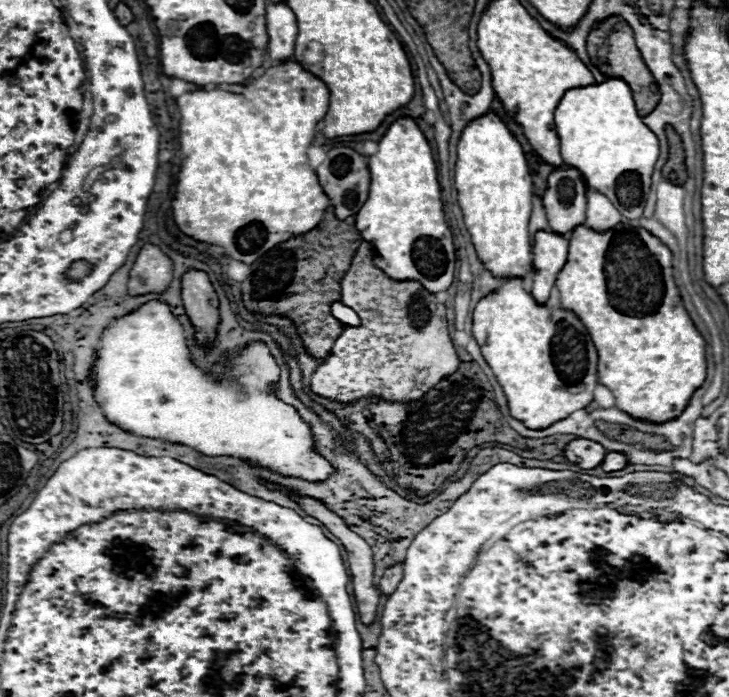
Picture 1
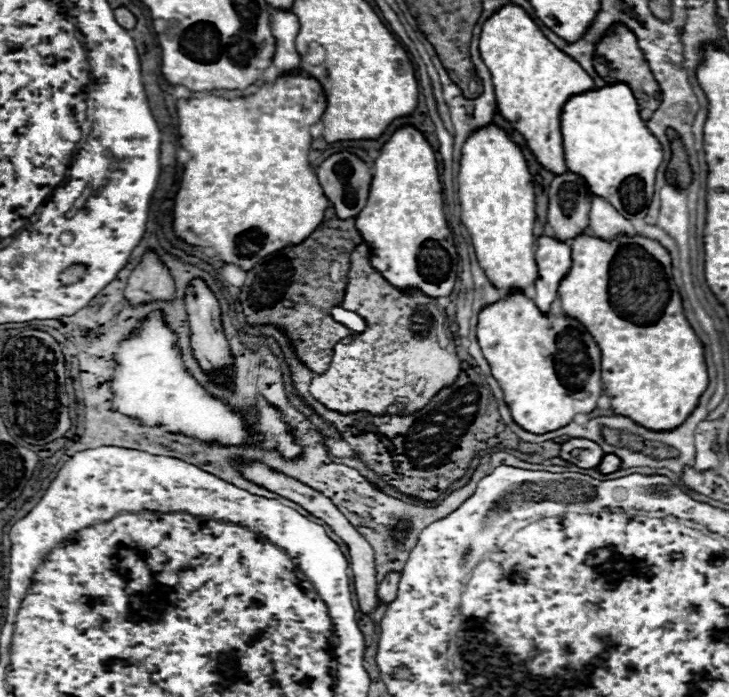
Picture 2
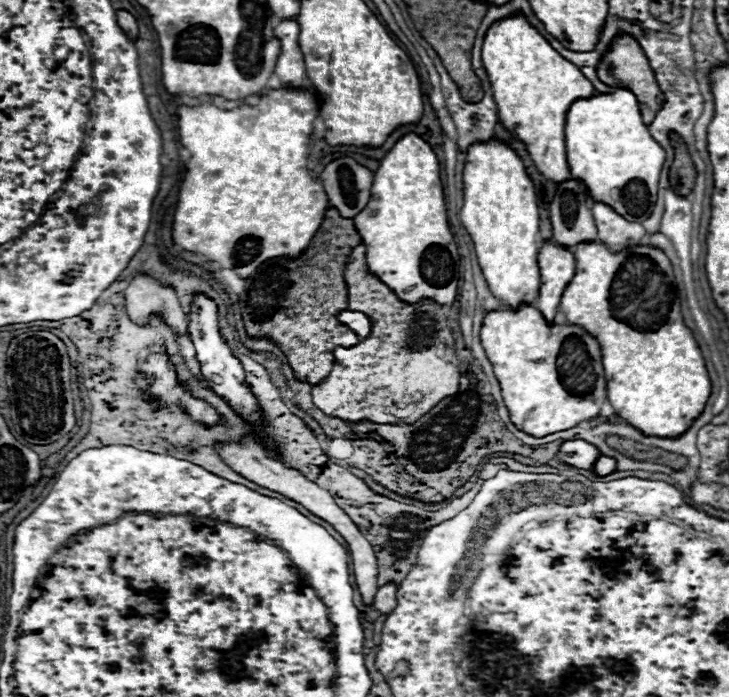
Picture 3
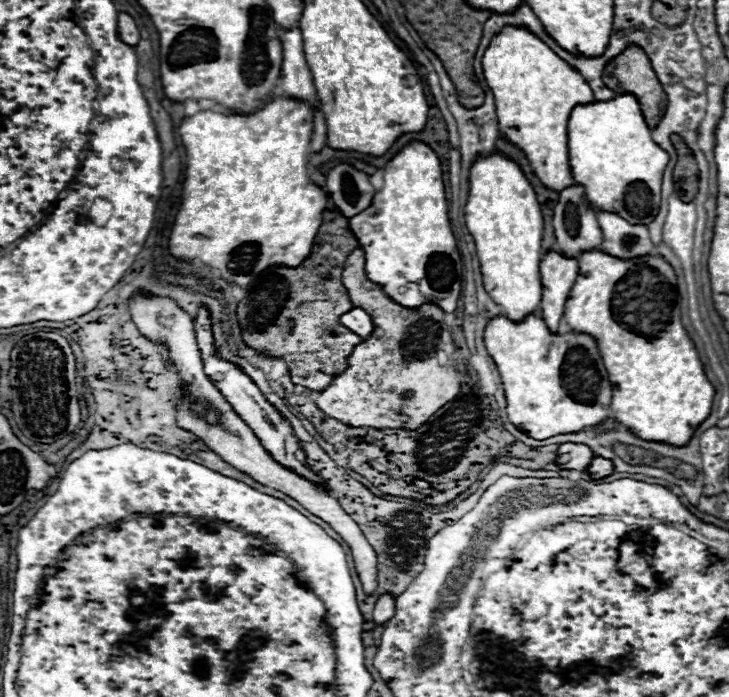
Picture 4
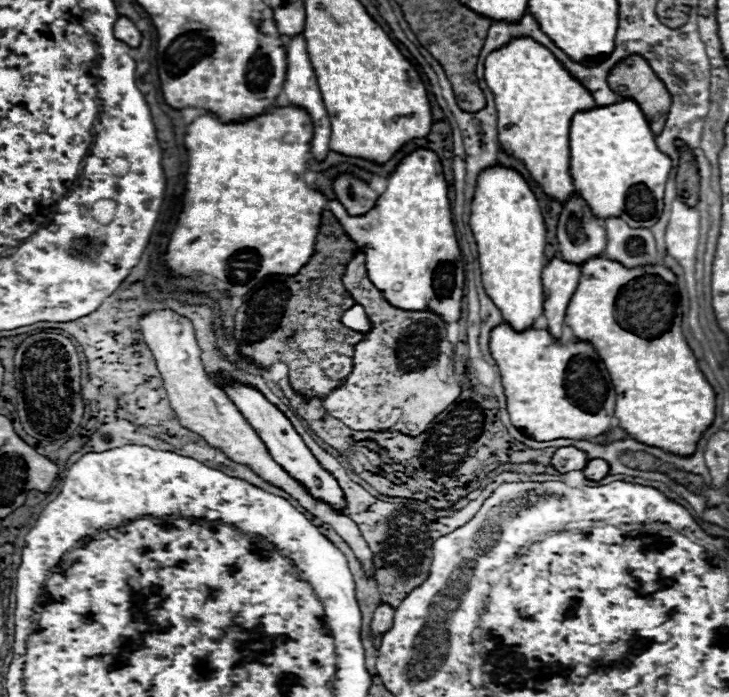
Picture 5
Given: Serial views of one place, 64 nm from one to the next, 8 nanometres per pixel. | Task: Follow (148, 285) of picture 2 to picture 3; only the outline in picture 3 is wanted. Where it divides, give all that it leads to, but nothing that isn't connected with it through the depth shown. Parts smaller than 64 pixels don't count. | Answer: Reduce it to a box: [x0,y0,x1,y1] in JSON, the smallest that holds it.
[124,274,202,378]

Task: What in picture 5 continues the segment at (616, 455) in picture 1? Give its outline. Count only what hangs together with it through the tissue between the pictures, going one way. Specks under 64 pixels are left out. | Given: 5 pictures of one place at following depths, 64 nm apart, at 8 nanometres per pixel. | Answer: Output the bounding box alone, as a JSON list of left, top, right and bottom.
[582,458,610,480]

